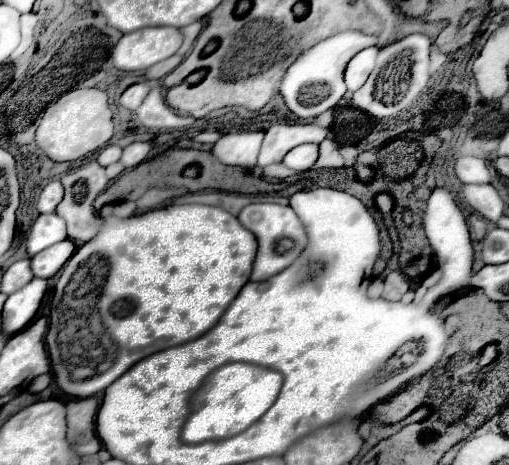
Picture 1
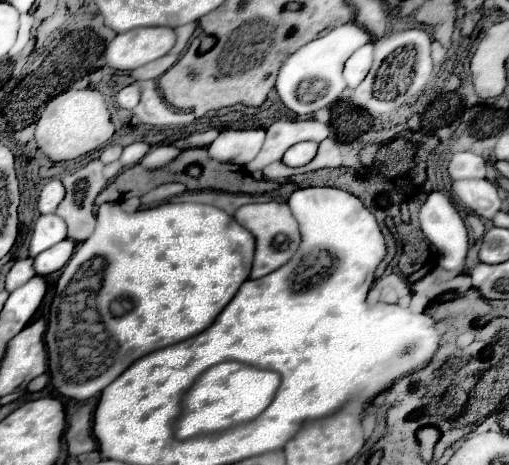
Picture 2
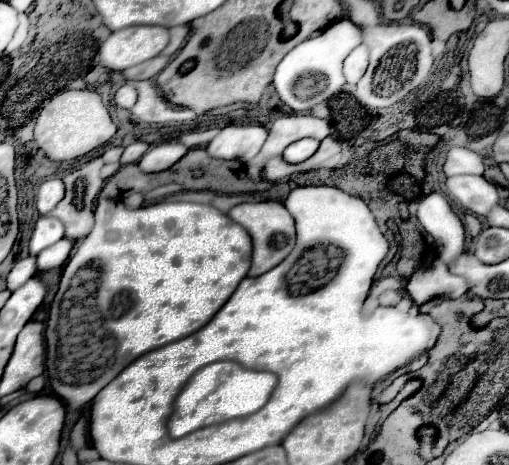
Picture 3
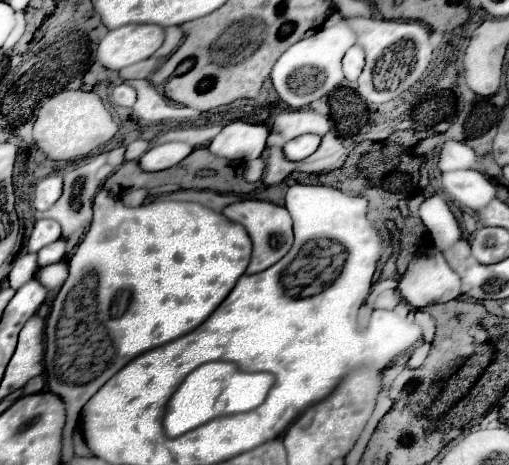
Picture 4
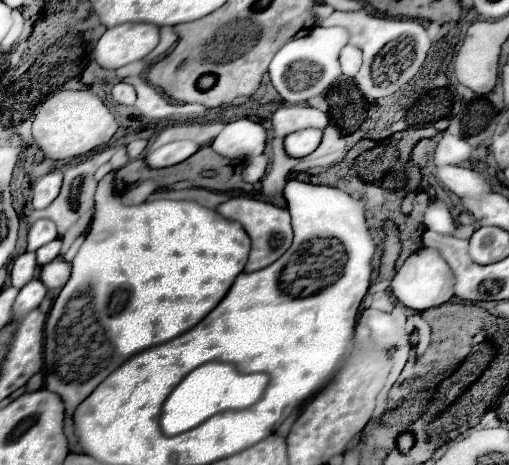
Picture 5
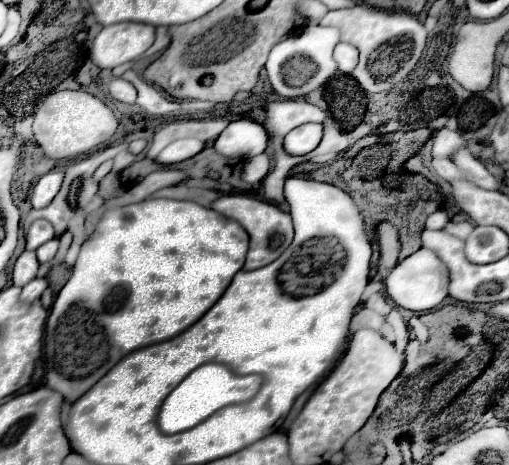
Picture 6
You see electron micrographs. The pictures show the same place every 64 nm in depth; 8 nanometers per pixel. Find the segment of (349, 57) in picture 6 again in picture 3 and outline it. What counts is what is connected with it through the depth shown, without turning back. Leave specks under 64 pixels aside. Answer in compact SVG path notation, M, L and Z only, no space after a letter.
M360 44L344 60L346 82L348 84L356 84L360 80L360 76L364 74L364 68L366 66L368 66L368 48L364 48L364 44Z

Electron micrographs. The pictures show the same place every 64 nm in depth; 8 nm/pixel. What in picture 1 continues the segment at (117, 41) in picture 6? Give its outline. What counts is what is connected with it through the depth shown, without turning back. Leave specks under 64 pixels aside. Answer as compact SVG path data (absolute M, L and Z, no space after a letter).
M142 28L124 34L110 50L110 60L122 72L138 72L170 58L180 44L182 34L178 28Z

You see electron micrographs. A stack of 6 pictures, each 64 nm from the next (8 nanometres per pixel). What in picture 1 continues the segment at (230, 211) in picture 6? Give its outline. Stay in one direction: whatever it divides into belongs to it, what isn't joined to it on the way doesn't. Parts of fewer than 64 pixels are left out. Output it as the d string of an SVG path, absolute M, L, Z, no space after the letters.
M248 204L240 210L238 220L242 226L246 226L258 240L258 254L254 260L254 270L250 280L260 282L266 280L284 268L292 264L292 260L298 258L298 254L306 248L306 232L298 216L290 206L280 206L280 204Z

